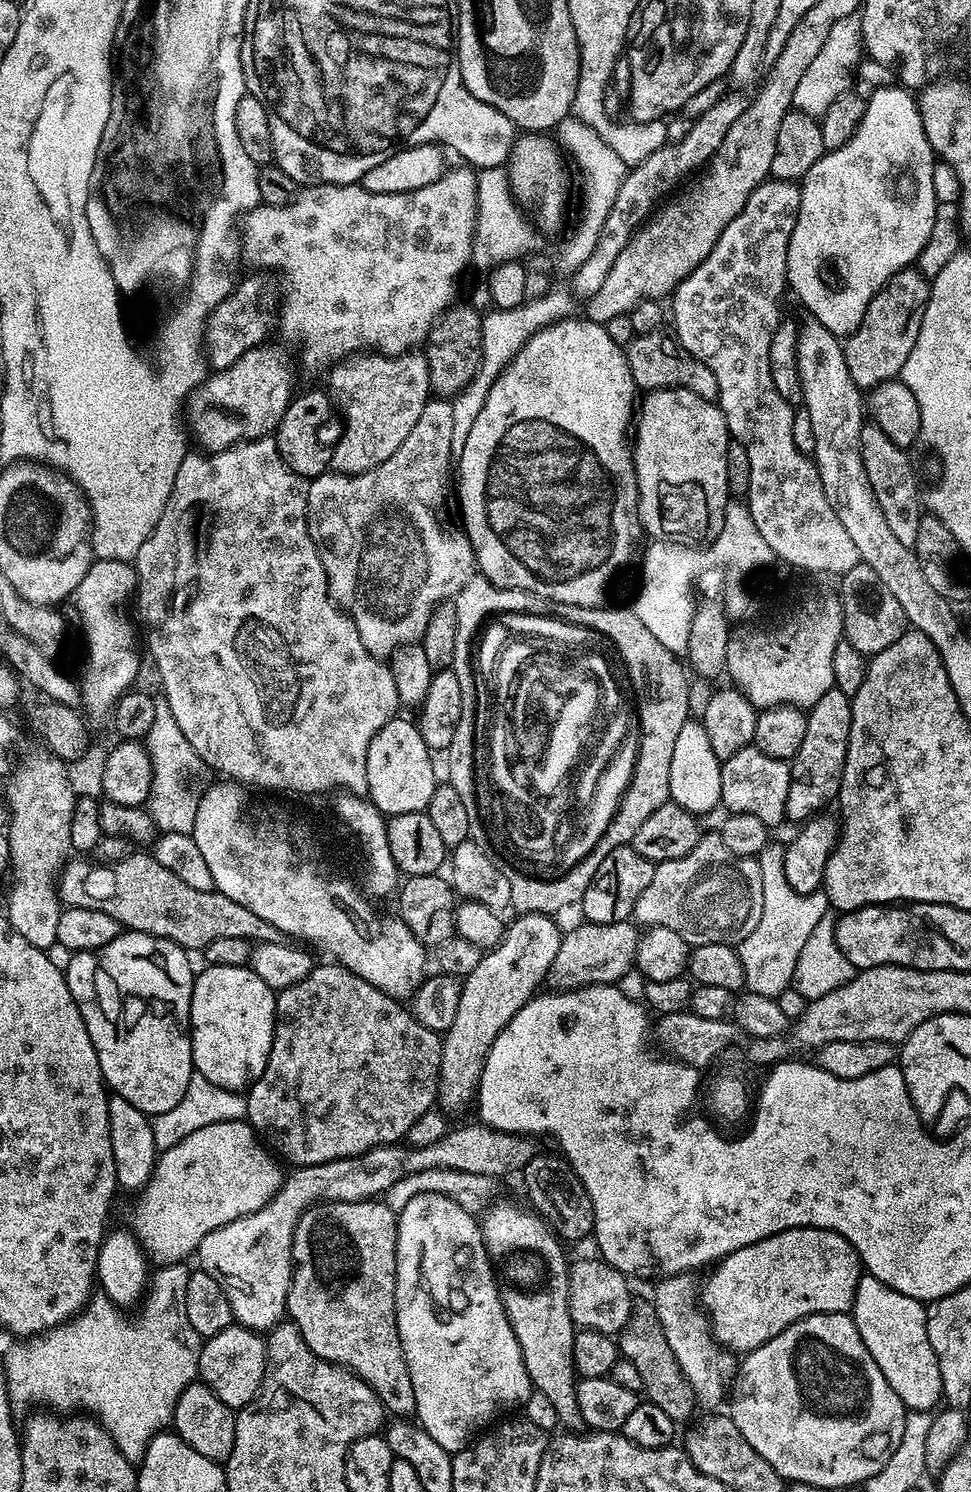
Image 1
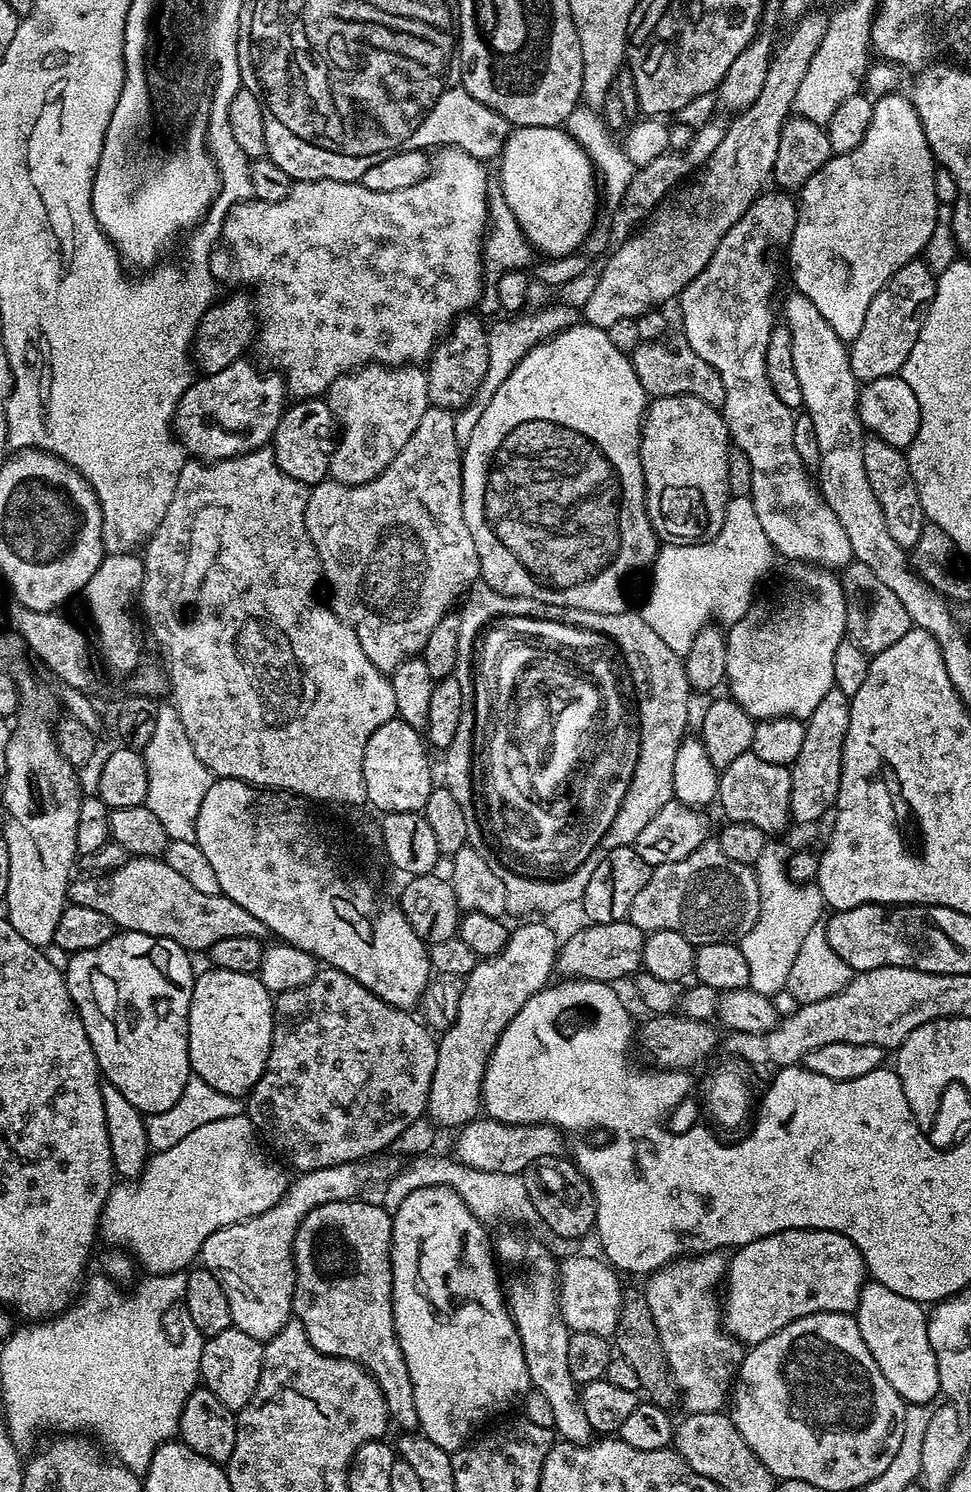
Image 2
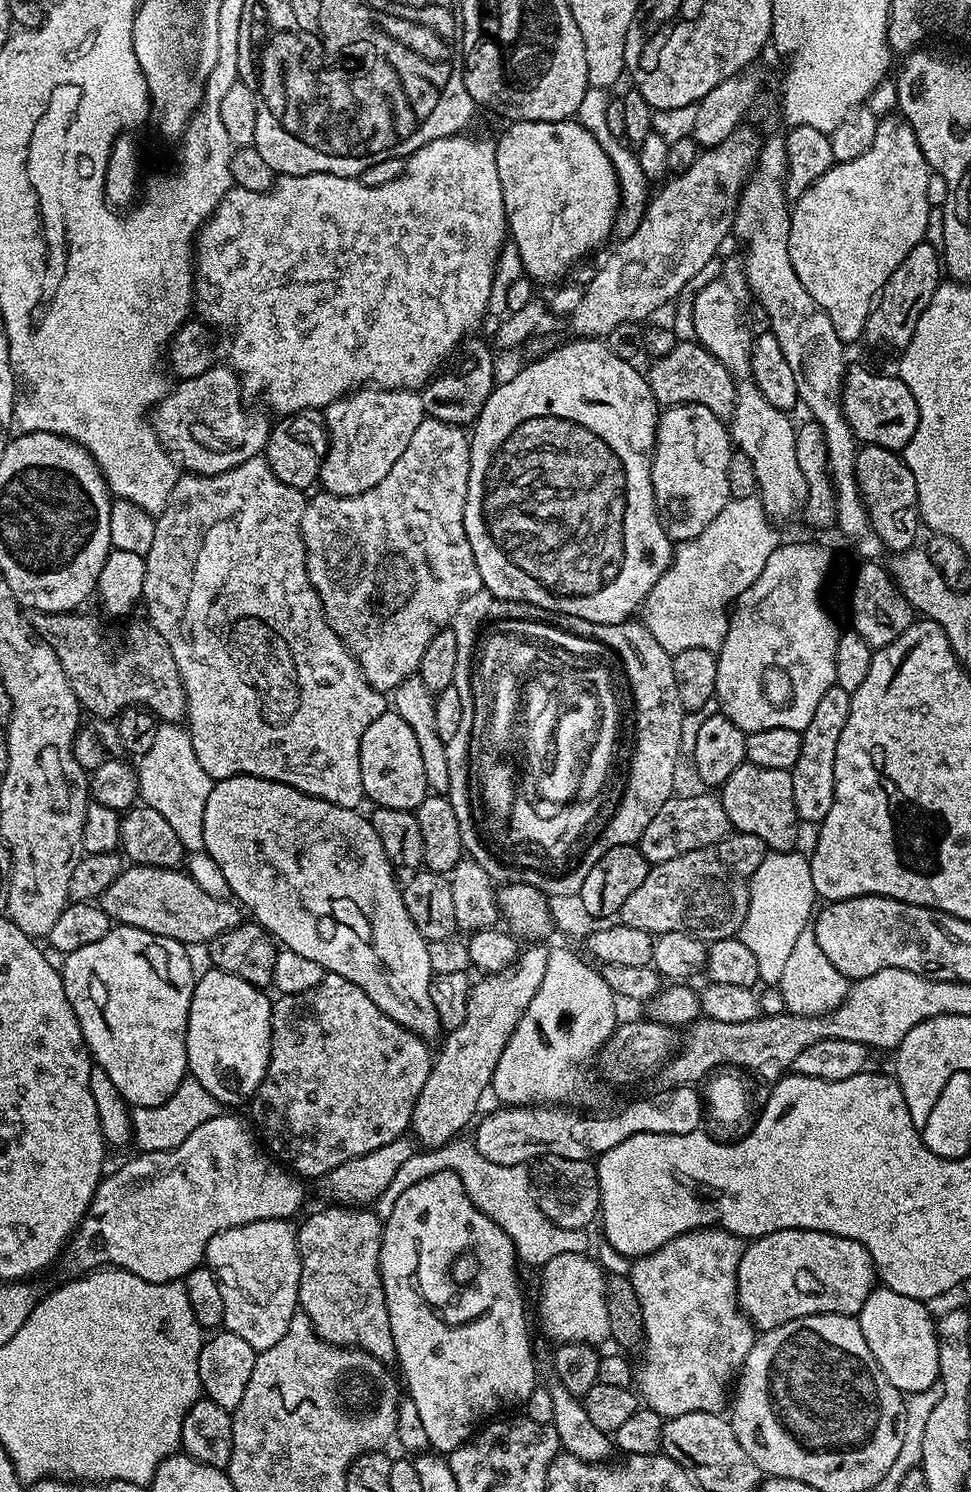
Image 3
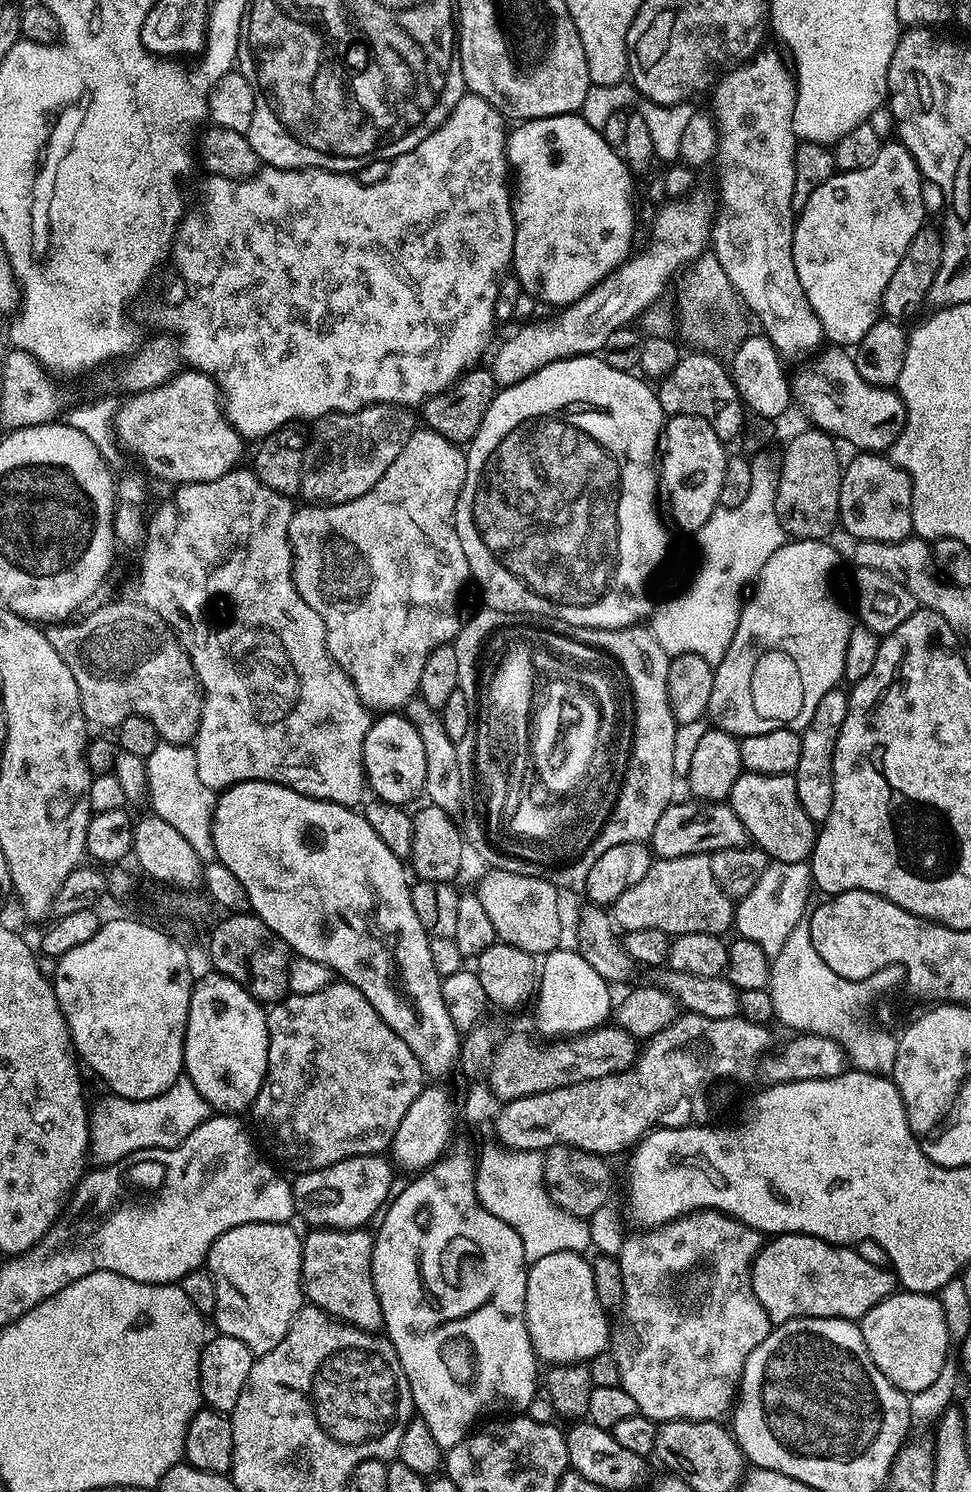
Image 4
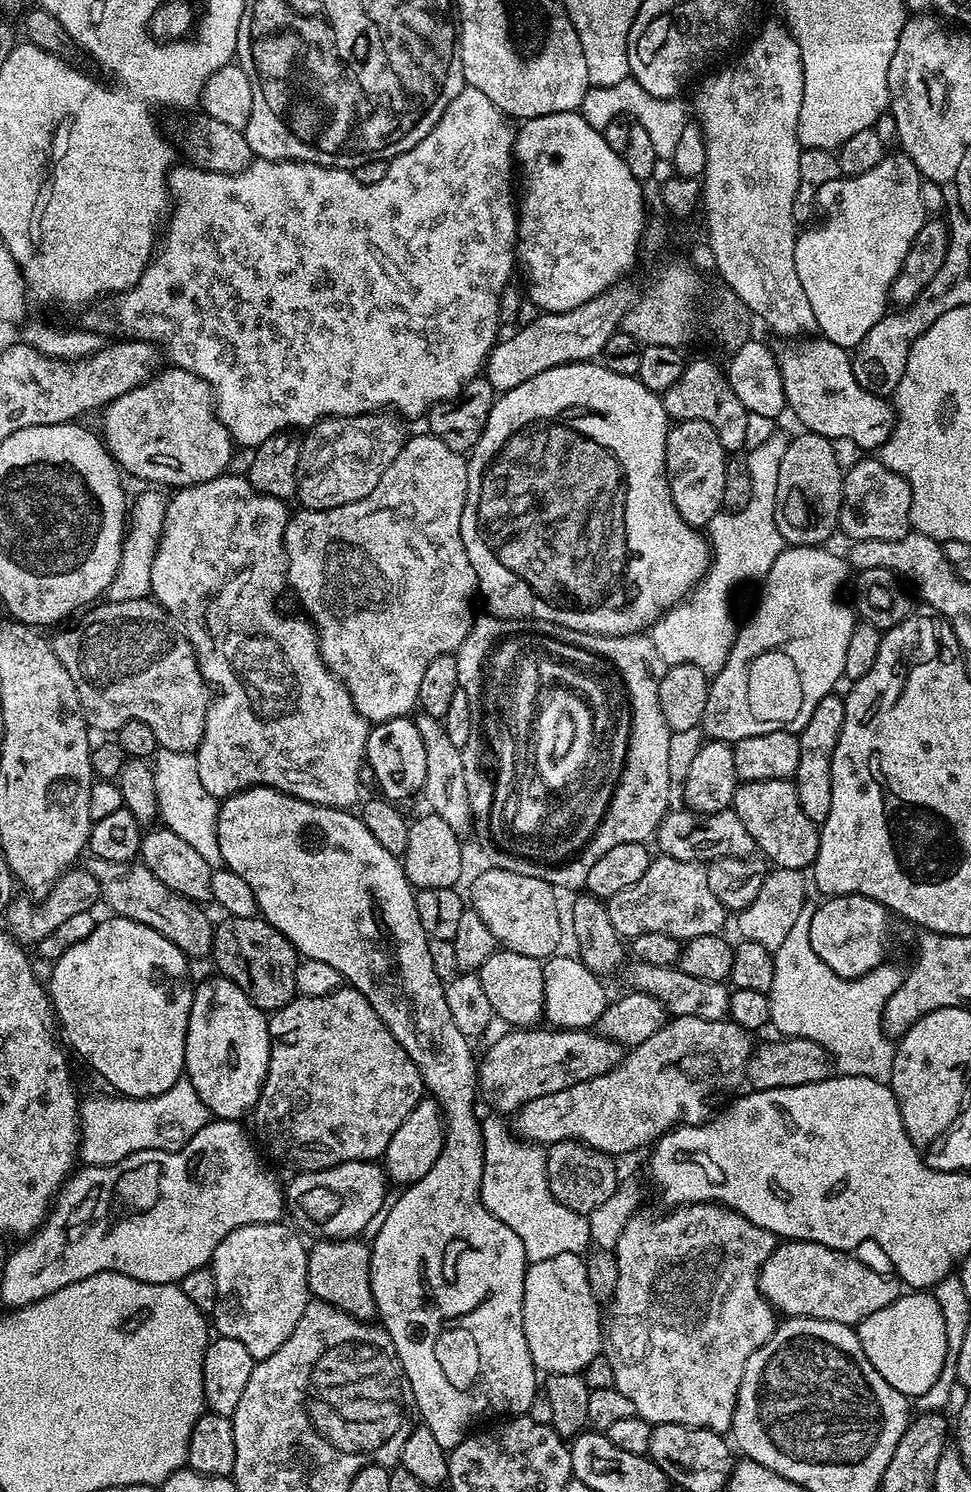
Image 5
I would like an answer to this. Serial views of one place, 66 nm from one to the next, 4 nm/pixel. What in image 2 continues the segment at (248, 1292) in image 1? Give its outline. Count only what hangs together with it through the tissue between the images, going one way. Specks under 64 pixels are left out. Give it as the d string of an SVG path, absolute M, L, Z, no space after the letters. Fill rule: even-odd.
M477 1118L455 1133L456 1153L455 1159L465 1164L467 1168L482 1170L483 1172L497 1172L498 1174L521 1175L534 1162L543 1156L559 1156L565 1150L565 1133L552 1124L503 1124L491 1118ZM380 1154L363 1162L300 1172L297 1180L295 1177L289 1183L288 1193L273 1208L210 1234L198 1260L203 1268L214 1274L214 1278L218 1278L218 1282L222 1282L222 1290L226 1290L226 1298L230 1302L232 1327L261 1342L273 1340L278 1330L282 1330L282 1326L293 1319L296 1262L292 1258L292 1247L302 1218L306 1218L310 1210L331 1200L357 1199L363 1193L360 1191L375 1180L391 1181L401 1171L399 1162L395 1155Z

